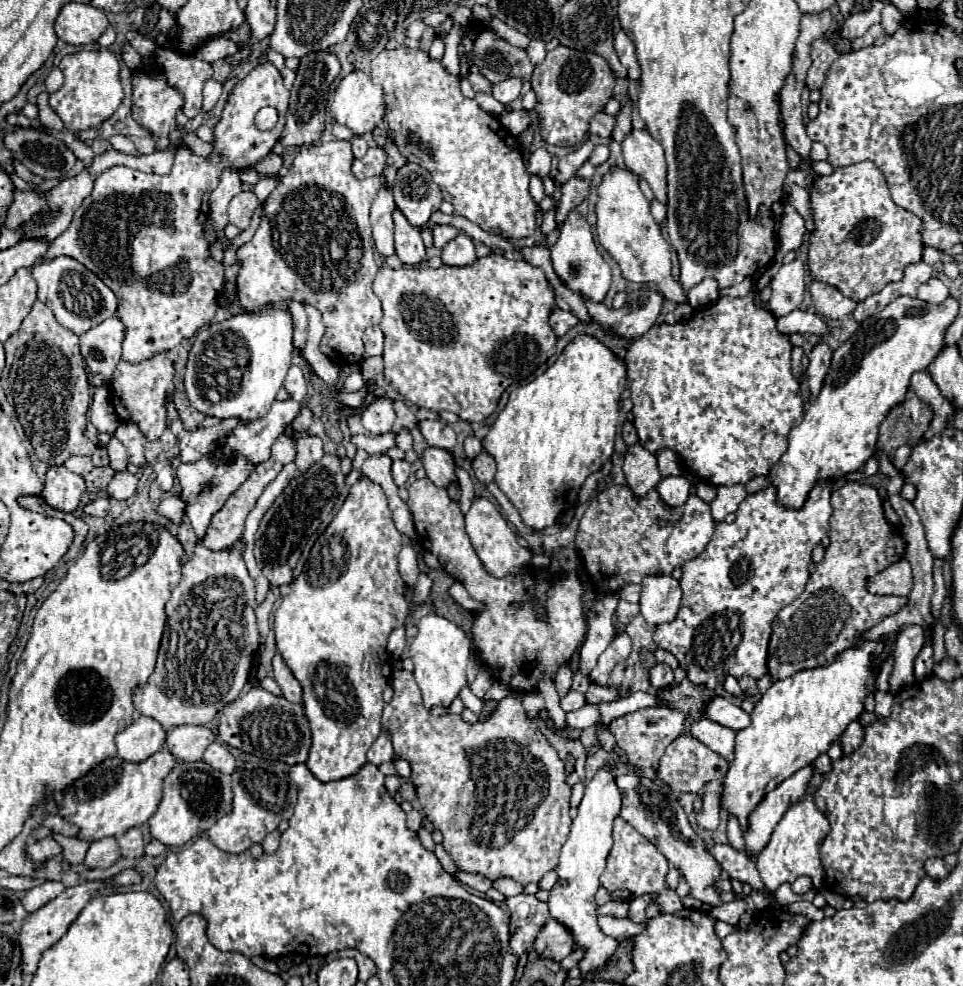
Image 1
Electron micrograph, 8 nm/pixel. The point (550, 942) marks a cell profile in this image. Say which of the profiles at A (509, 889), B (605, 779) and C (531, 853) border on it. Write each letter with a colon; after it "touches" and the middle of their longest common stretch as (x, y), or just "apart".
A: apart
B: touches (566, 927)
C: apart

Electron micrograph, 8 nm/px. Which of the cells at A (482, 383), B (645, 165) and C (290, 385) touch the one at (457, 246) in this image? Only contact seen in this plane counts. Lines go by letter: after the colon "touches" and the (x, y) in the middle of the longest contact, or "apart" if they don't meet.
A: touches (460, 265)
B: apart
C: apart

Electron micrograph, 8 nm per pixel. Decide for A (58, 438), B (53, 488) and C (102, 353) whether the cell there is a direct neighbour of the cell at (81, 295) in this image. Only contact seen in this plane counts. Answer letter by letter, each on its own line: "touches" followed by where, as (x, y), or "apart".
A: touches (56, 318)
B: apart
C: touches (96, 324)

